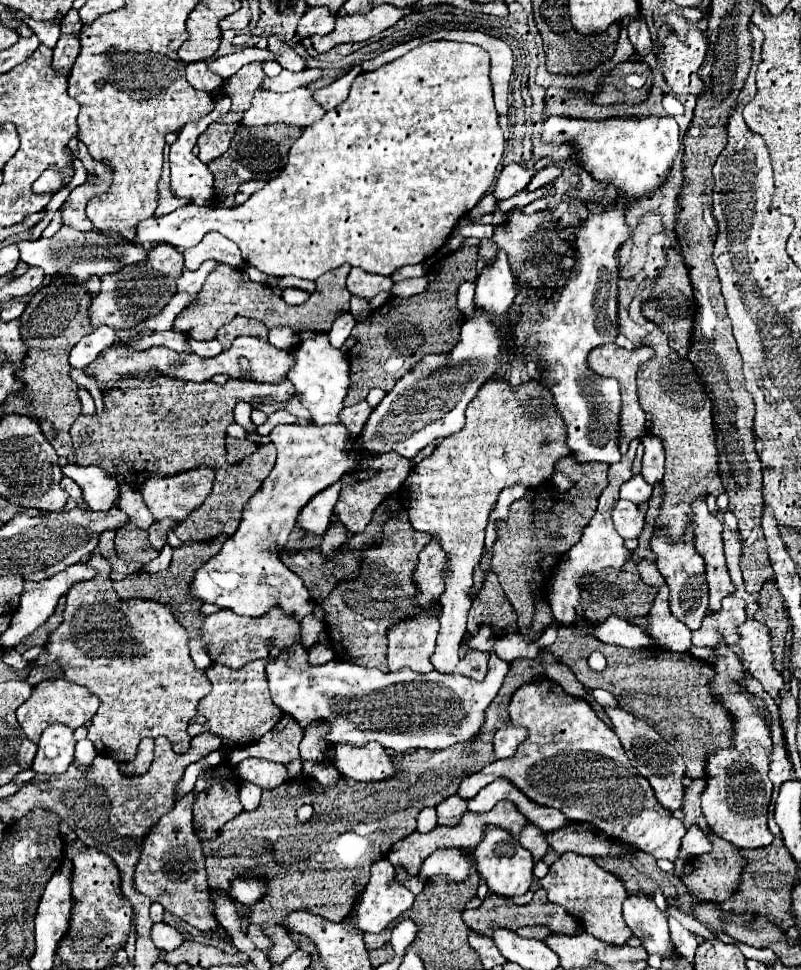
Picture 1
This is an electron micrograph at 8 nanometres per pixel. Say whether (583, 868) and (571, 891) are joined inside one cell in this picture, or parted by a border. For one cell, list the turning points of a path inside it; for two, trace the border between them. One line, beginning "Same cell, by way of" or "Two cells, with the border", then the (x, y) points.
Same cell, by way of (573, 877)

